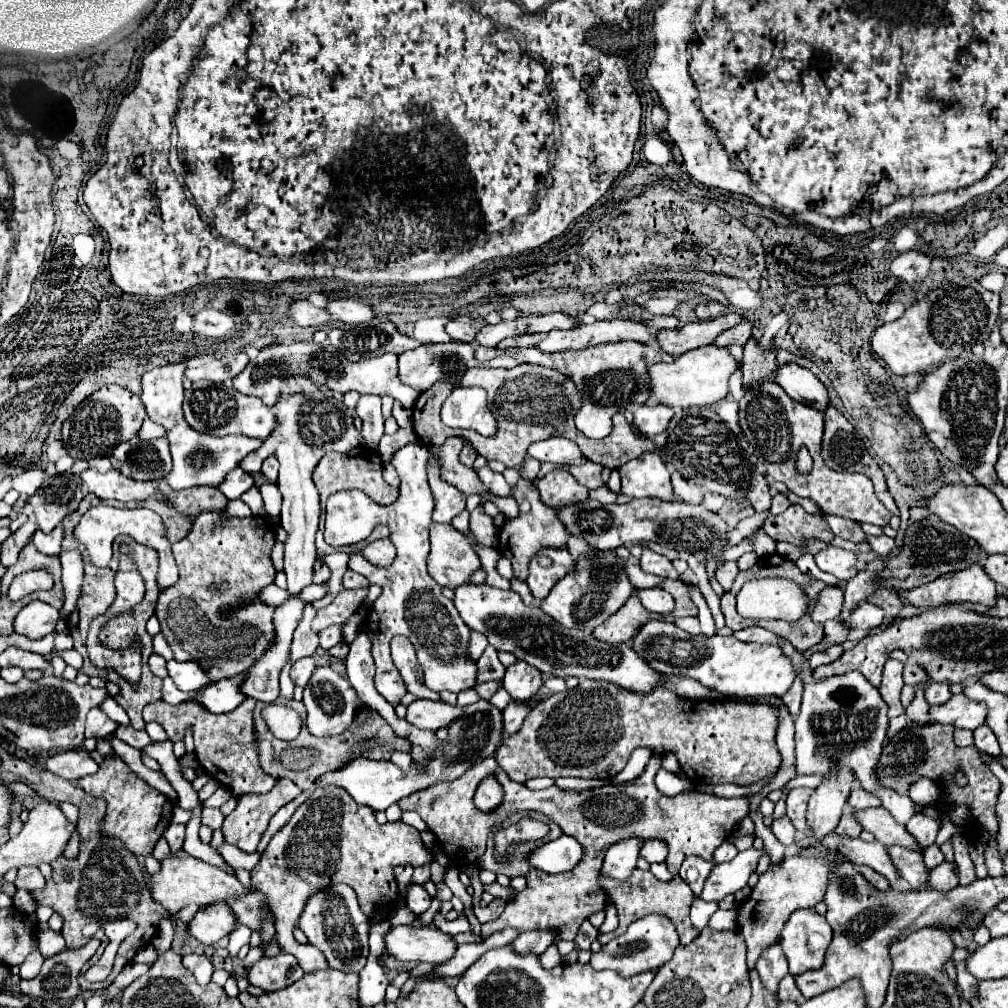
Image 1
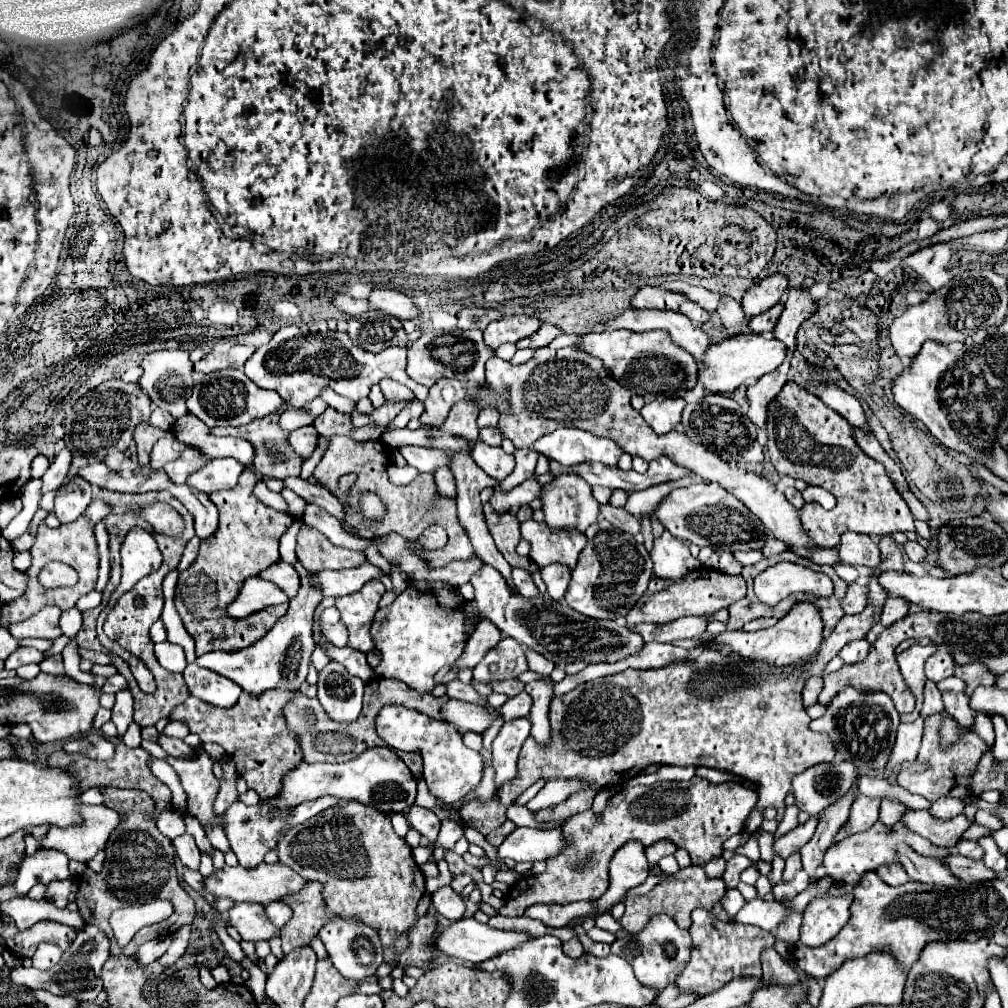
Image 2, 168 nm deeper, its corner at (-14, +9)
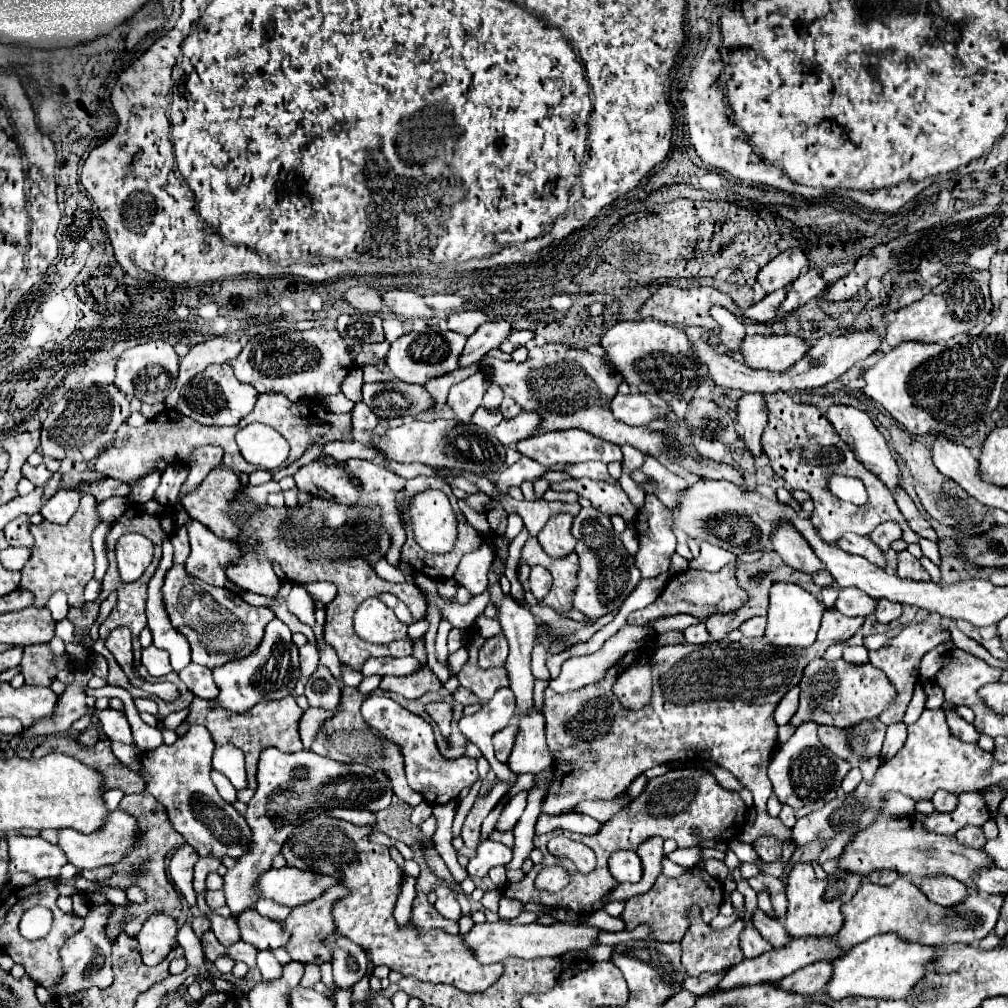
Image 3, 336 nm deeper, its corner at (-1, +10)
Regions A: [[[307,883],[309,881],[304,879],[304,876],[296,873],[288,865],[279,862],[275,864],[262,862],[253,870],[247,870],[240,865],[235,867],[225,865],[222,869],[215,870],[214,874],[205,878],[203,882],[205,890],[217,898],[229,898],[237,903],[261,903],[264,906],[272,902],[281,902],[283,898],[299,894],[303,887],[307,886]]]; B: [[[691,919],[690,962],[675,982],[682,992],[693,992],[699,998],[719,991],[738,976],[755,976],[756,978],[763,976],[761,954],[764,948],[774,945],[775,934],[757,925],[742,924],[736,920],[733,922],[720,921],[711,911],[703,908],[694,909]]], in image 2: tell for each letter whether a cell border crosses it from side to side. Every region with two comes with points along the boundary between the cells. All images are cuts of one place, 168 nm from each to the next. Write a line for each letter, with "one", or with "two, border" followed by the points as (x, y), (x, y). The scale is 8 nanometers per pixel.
A: one
B: one

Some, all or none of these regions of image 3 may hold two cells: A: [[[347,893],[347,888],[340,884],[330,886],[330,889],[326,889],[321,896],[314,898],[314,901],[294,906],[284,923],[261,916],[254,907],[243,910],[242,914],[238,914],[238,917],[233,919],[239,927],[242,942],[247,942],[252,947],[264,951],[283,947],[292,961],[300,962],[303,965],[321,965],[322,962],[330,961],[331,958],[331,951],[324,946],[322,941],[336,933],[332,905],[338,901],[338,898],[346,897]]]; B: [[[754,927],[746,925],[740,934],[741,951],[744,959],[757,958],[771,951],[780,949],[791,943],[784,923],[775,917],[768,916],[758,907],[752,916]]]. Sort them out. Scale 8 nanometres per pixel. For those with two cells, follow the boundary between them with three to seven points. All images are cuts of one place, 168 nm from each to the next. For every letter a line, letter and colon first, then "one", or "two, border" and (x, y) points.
A: two, border (284, 923), (284, 929), (289, 936), (283, 946)
B: two, border (753, 927), (764, 937), (773, 948)

